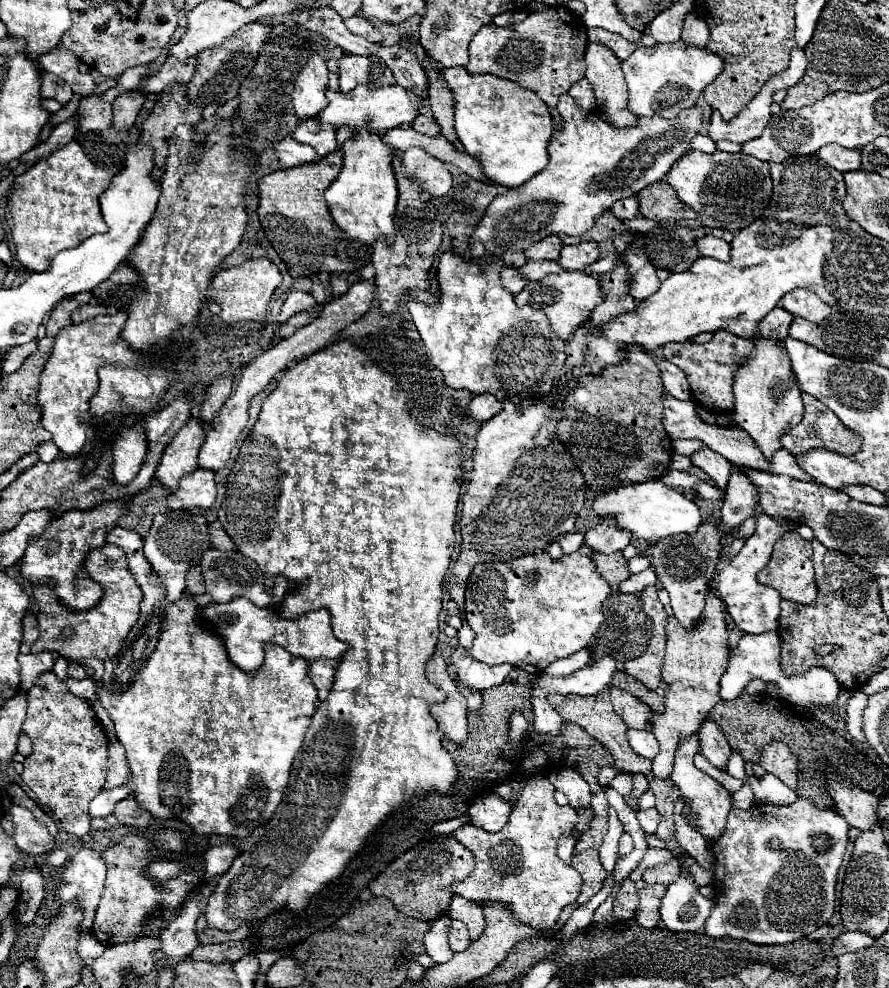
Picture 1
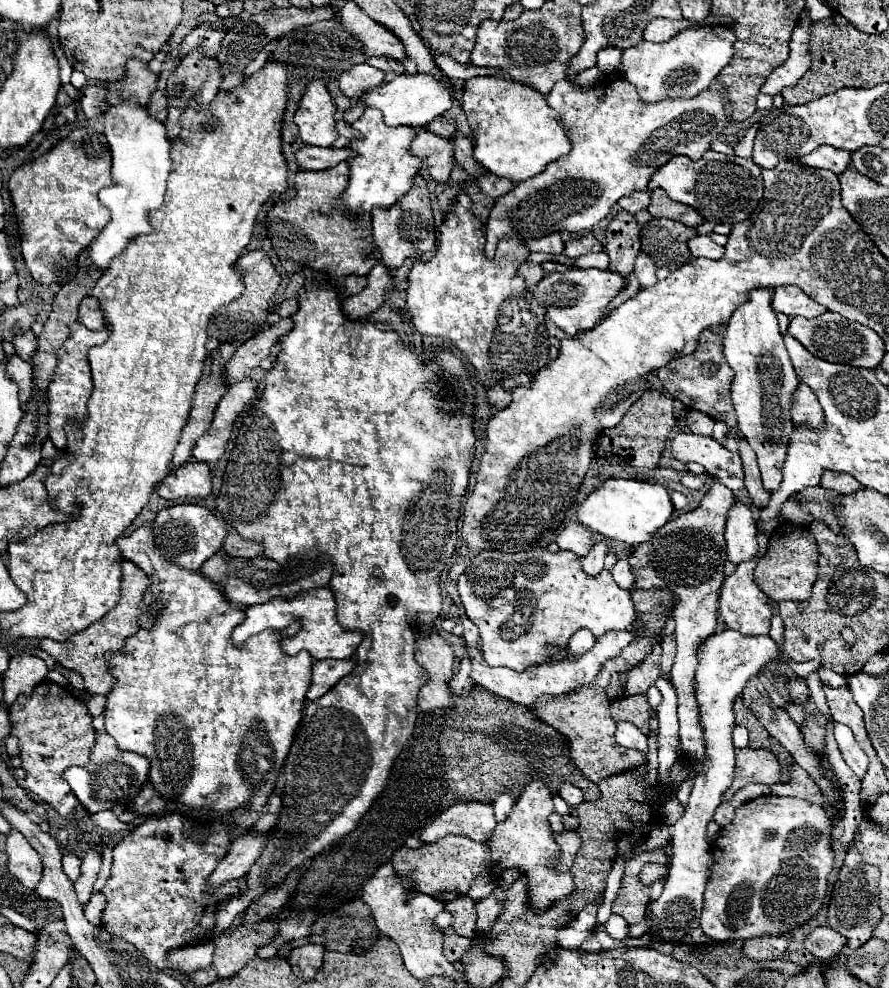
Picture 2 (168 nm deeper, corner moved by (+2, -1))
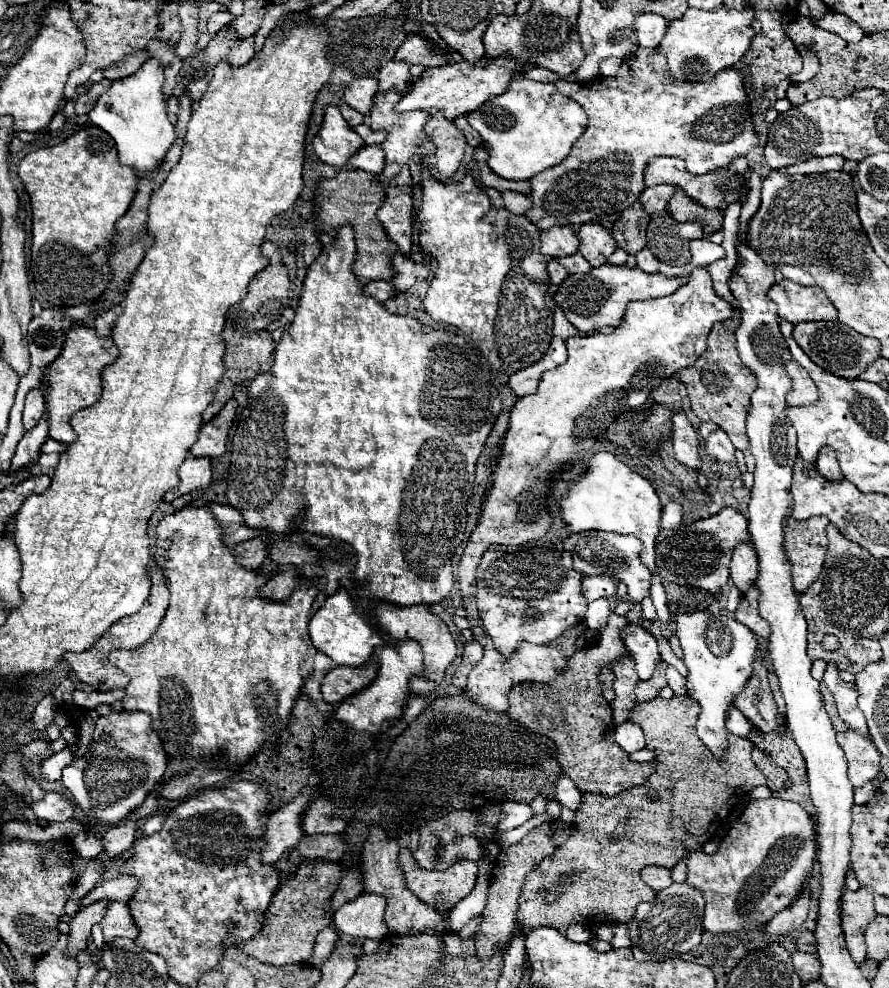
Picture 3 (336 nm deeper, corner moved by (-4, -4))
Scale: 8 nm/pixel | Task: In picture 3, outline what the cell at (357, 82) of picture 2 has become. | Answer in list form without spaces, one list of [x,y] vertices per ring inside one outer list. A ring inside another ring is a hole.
[[[355,79],[347,85],[345,89],[345,103],[353,109],[357,109],[359,113],[369,113],[371,107],[373,107],[373,97],[379,89],[379,81],[377,79]]]

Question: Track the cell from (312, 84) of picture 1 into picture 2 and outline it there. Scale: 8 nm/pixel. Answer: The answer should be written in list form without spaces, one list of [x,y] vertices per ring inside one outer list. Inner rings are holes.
[[[313,80],[307,86],[295,114],[301,140],[309,146],[333,146],[339,136],[335,130],[335,112],[337,108],[327,92],[325,82]]]

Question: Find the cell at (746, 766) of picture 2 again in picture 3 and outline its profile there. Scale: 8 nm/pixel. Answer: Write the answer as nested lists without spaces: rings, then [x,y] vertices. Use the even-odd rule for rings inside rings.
[[[655,697],[647,703],[637,703],[631,711],[631,721],[645,731],[647,747],[657,751],[657,771],[641,787],[631,787],[615,797],[599,797],[585,793],[577,809],[577,819],[571,829],[571,837],[561,845],[553,857],[541,861],[527,877],[517,911],[517,929],[531,933],[537,927],[553,927],[565,933],[569,925],[581,923],[587,929],[595,929],[601,923],[631,923],[635,907],[640,902],[653,901],[656,891],[641,881],[639,873],[647,865],[659,865],[673,869],[685,855],[685,835],[695,833],[701,839],[711,839],[723,819],[735,808],[736,802],[757,787],[767,785],[767,777],[755,767],[751,759],[753,745],[749,739],[729,735],[729,751],[725,761],[715,761],[709,749],[699,741],[695,733],[695,721],[699,717],[699,705],[691,697]]]

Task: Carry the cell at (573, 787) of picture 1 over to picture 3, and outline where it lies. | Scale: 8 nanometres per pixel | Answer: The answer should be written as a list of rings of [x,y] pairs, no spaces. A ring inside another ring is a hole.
[[[561,777],[561,781],[557,781],[557,801],[561,805],[575,811],[581,805],[581,797],[583,797],[581,791],[569,777]]]

